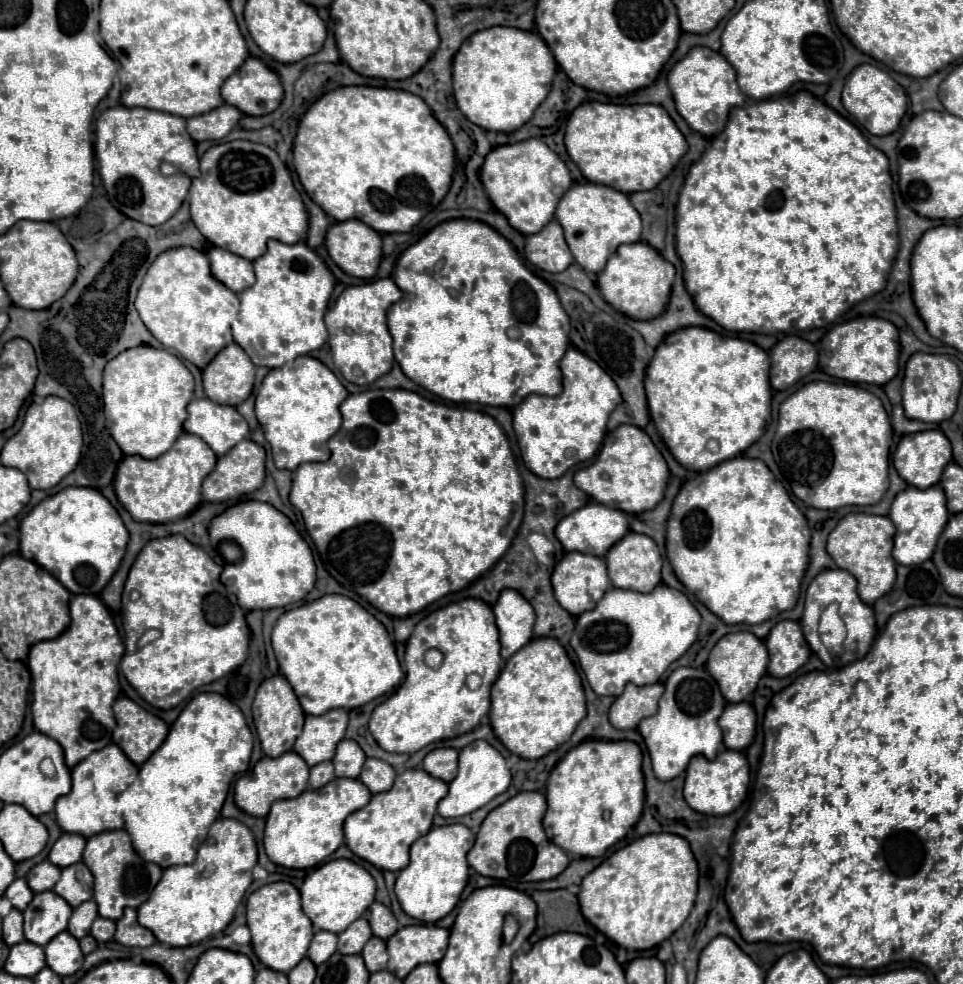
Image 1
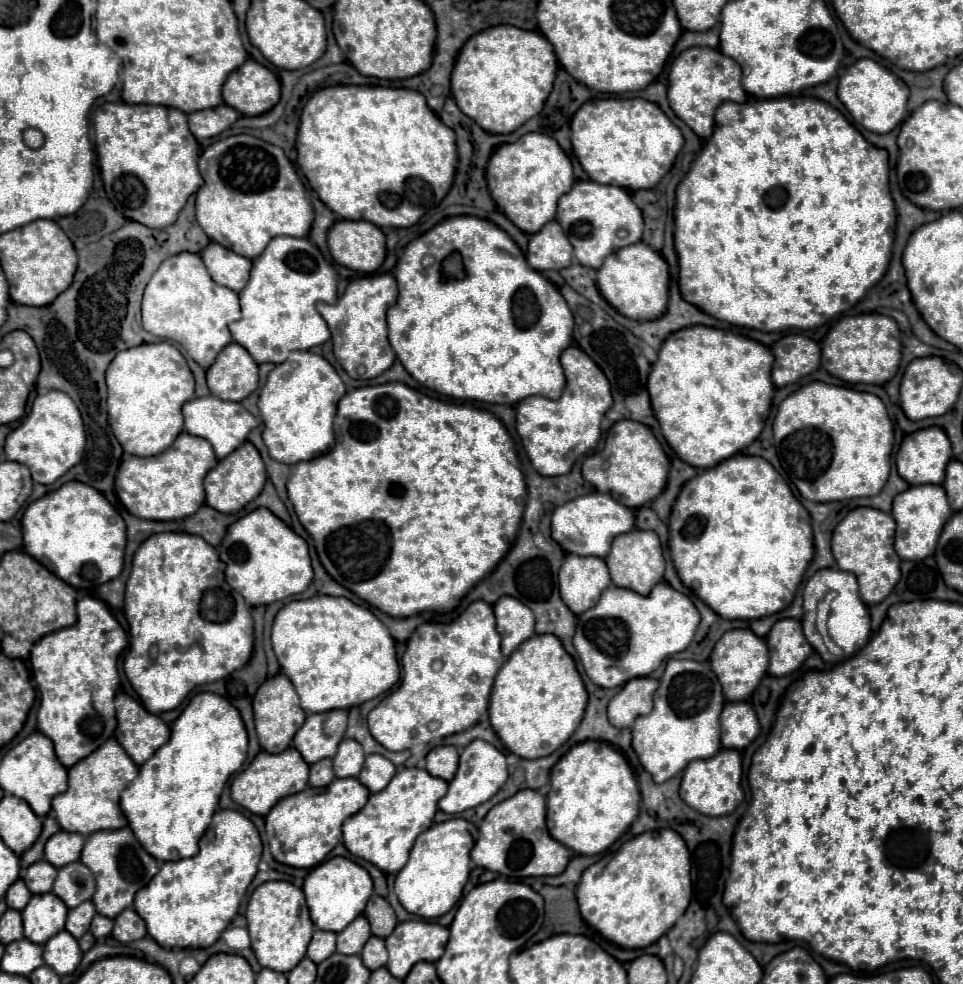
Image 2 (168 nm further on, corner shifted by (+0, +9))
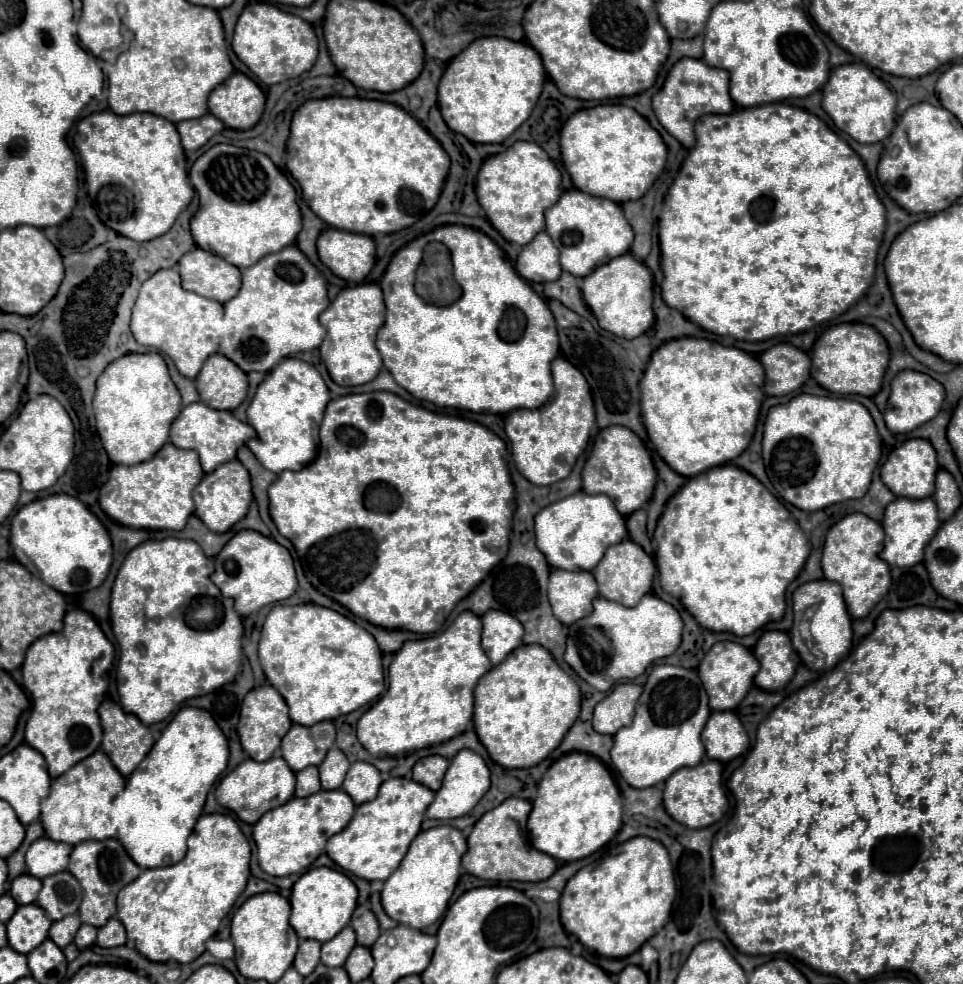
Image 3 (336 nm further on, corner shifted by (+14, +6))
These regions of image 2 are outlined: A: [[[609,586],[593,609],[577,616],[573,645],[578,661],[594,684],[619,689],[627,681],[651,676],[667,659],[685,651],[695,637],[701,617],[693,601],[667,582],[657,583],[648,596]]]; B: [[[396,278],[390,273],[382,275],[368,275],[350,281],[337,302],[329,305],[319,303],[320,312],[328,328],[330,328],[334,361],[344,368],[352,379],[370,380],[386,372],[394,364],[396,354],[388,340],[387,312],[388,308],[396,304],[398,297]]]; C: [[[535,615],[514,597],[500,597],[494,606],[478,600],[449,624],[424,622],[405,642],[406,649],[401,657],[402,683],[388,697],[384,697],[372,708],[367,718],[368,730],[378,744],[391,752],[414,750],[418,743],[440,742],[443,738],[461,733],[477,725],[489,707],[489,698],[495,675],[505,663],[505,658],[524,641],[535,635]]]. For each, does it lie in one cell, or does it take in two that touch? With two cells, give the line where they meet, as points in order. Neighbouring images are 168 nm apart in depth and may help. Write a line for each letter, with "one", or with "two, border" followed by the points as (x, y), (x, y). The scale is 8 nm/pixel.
A: one
B: one
C: two, border (493, 606), (495, 630), (500, 638), (500, 651), (505, 657)

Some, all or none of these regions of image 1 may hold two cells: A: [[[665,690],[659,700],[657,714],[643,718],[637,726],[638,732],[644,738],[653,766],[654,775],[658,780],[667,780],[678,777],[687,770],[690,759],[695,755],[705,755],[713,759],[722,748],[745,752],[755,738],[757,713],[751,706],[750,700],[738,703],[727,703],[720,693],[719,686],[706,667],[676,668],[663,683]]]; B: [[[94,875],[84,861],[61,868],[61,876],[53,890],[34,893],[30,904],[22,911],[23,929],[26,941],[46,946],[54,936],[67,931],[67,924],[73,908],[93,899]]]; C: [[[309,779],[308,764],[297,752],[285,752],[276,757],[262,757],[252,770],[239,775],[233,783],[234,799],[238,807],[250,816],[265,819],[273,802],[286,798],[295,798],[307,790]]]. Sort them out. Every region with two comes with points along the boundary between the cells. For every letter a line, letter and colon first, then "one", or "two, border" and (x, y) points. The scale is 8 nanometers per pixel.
A: two, border (727, 703), (717, 720), (717, 725), (722, 733), (722, 747)
B: two, border (52, 891), (61, 895), (73, 907)
C: one

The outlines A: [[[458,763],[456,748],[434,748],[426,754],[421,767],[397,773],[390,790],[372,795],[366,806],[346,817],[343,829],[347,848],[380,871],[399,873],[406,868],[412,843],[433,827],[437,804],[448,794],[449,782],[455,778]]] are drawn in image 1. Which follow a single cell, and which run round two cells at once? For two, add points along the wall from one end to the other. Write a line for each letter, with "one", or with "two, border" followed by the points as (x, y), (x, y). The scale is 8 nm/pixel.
A: two, border (422, 766), (431, 775), (439, 777), (448, 783)

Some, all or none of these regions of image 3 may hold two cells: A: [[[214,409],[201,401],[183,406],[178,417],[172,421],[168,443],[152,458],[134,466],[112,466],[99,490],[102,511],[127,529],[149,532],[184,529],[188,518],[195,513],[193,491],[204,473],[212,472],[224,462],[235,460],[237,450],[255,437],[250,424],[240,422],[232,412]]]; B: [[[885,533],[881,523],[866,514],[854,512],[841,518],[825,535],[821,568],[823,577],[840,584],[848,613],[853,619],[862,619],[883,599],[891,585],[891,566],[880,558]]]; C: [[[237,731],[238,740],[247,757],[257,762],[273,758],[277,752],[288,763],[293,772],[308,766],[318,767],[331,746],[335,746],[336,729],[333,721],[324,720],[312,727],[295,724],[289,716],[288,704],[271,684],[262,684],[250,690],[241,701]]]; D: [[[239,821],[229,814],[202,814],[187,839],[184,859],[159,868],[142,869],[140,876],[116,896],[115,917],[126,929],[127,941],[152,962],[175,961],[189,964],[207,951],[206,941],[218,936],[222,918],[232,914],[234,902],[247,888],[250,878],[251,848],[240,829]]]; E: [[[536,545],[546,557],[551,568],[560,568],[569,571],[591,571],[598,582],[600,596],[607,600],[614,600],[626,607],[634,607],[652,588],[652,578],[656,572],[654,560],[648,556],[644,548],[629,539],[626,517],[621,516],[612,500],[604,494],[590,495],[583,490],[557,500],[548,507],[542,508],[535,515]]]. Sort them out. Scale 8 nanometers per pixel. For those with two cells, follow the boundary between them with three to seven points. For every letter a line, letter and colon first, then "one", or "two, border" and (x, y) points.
A: two, border (169, 442), (178, 447), (193, 449), (197, 453), (199, 464), (204, 472)
B: one
C: two, border (293, 723), (281, 739), (278, 751)
D: one
E: two, border (628, 537), (611, 545), (602, 554), (591, 571)

